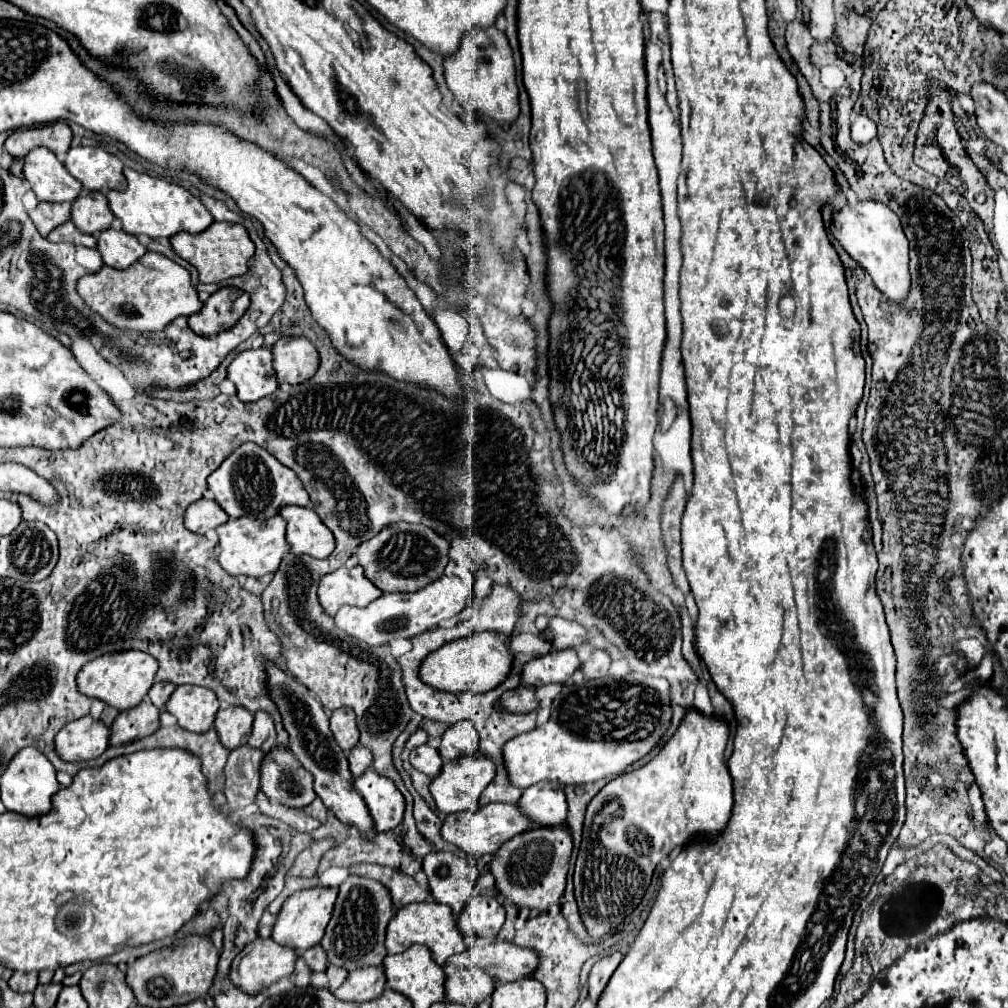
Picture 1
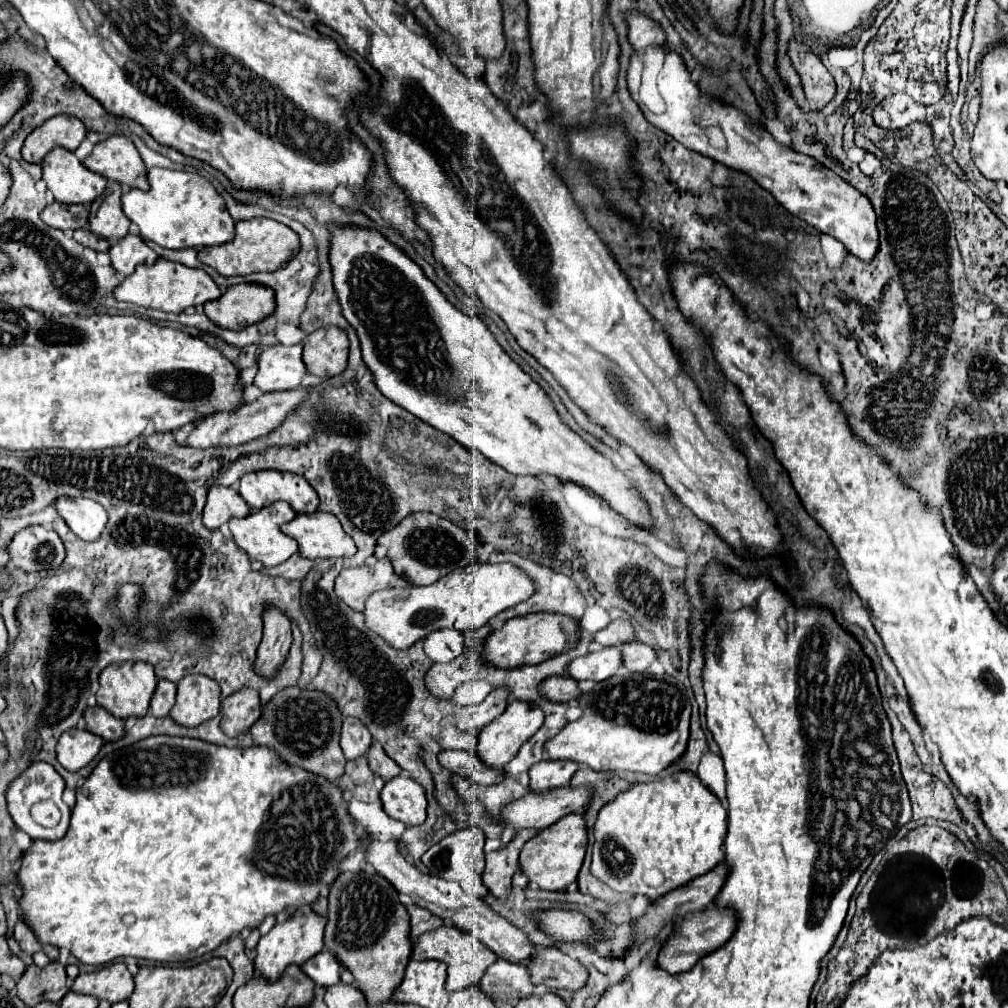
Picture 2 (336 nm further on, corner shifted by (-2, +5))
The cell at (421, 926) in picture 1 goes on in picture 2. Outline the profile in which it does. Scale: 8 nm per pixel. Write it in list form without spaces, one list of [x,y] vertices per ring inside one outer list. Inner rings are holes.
[[[443,925],[435,931],[429,931],[421,935],[413,947],[413,959],[435,959],[443,961],[449,967],[449,977],[447,977],[447,991],[459,991],[469,985],[479,985],[483,973],[497,961],[497,955],[491,953],[481,941],[467,937],[467,933],[455,929],[453,925]]]

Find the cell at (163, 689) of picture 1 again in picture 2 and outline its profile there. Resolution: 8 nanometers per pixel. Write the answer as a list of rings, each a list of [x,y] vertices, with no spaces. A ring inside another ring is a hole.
[[[159,681],[155,695],[151,699],[151,713],[155,717],[167,717],[171,707],[175,705],[175,695],[177,695],[177,685],[173,681]]]

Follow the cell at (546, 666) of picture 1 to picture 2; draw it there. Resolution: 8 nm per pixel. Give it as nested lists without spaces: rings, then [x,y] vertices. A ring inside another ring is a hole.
[[[605,647],[603,651],[595,651],[571,661],[567,675],[573,677],[575,681],[605,681],[607,677],[613,677],[621,669],[621,661],[623,657],[619,647]]]

